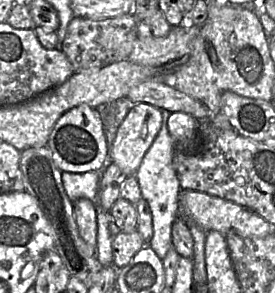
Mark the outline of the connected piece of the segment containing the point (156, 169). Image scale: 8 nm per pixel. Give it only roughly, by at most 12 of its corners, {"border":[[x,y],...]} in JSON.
{"border":[[172,113],[134,175],[152,213],[149,245],[164,260],[173,246],[181,187],[168,131]]}

